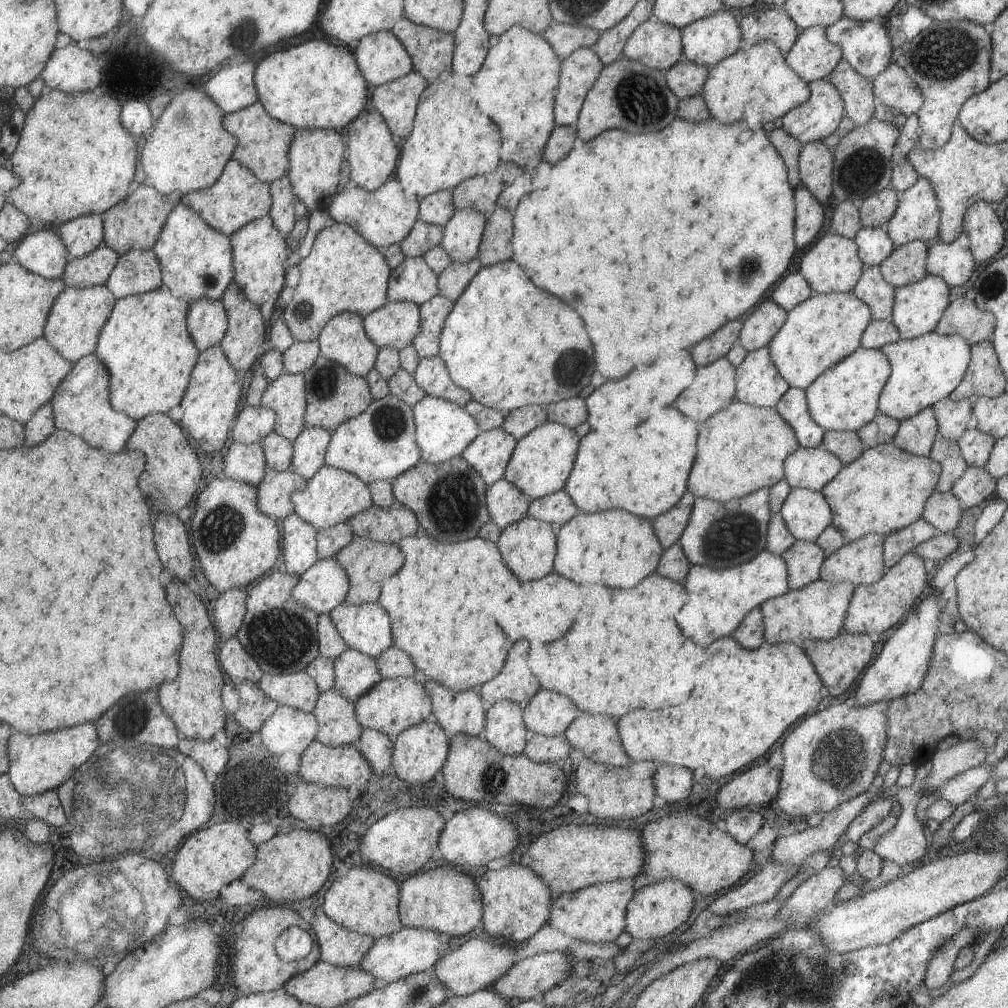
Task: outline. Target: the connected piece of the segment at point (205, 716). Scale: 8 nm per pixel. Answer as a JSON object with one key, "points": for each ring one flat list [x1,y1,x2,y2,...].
{"points":[[179,578,169,584,169,602,177,610,177,618,185,622,184,645,180,654,180,673,174,681,165,681,160,689,160,701,168,715,178,724,181,736,190,739,209,740,219,730,226,728,227,715,221,690,225,686,223,666,217,658,217,633,209,618,207,606,197,594]]}

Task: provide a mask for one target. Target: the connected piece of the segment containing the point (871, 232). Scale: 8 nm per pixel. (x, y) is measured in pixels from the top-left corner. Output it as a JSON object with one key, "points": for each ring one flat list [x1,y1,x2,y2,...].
{"points":[[861,227,853,239,858,257,867,267,880,265,895,247,883,227]]}

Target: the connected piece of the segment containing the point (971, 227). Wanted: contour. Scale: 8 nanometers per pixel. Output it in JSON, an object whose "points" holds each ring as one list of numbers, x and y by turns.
{"points":[[985,201,969,205,964,212,962,230,969,237,969,250,977,265,993,258,1005,240,1005,232,994,206]]}

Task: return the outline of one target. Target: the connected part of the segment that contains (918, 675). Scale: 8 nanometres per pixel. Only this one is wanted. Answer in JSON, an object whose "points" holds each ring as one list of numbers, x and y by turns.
{"points":[[935,593,928,595,917,604,914,612,907,615,903,623,894,629,893,634,885,640,877,658,867,670,863,671,857,680,851,695,854,704,860,707,913,694,919,690,924,679,931,655,933,643,938,632,939,609]]}

